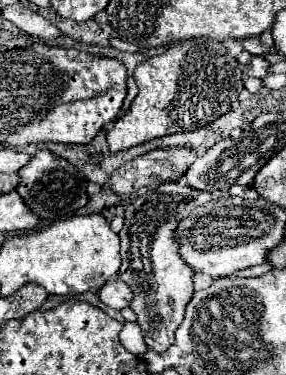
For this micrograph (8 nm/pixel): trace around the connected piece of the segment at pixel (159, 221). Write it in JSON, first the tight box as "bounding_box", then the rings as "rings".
{"bounding_box":[119,182,215,352],"rings":[[[169,182],[157,190],[147,190],[137,196],[125,210],[125,222],[119,232],[121,238],[121,270],[119,276],[131,286],[135,298],[131,302],[137,314],[137,324],[143,330],[145,344],[155,352],[165,352],[173,344],[173,334],[179,328],[185,306],[193,296],[193,270],[181,260],[177,244],[177,228],[195,206],[207,204],[215,196],[211,192],[197,192],[189,184]]]}

